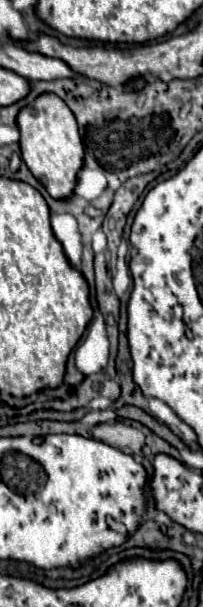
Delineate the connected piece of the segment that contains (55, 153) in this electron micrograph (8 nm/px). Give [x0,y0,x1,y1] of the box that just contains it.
[18,94,84,200]

